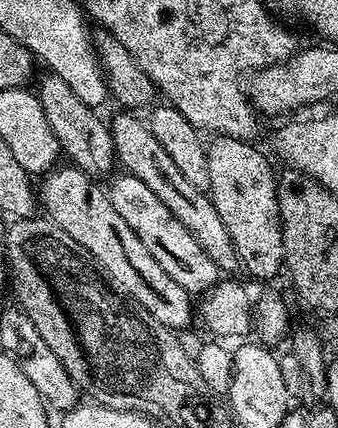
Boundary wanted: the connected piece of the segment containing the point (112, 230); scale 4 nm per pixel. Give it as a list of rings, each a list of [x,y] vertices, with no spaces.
[[[74,166],[56,167],[42,177],[43,185],[38,185],[37,200],[47,212],[46,219],[53,221],[73,242],[77,242],[88,252],[91,259],[101,269],[102,275],[128,300],[143,307],[150,316],[157,318],[161,326],[172,330],[187,330],[191,324],[192,293],[186,292],[157,263],[157,258],[145,250],[145,245],[137,234],[125,223],[125,218],[113,210],[113,202],[102,183],[86,176]]]

